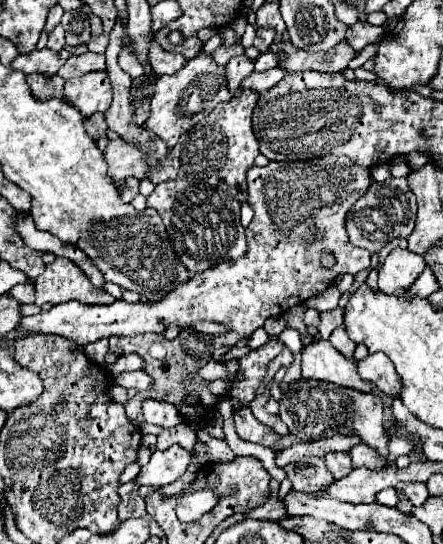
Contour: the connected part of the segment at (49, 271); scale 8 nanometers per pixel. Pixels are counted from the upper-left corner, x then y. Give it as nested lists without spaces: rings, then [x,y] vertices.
[[[55,258],[47,264],[45,272],[33,280],[35,286],[35,304],[43,306],[45,302],[61,304],[77,300],[81,304],[113,304],[115,298],[105,290],[95,288],[89,278],[67,258]]]

